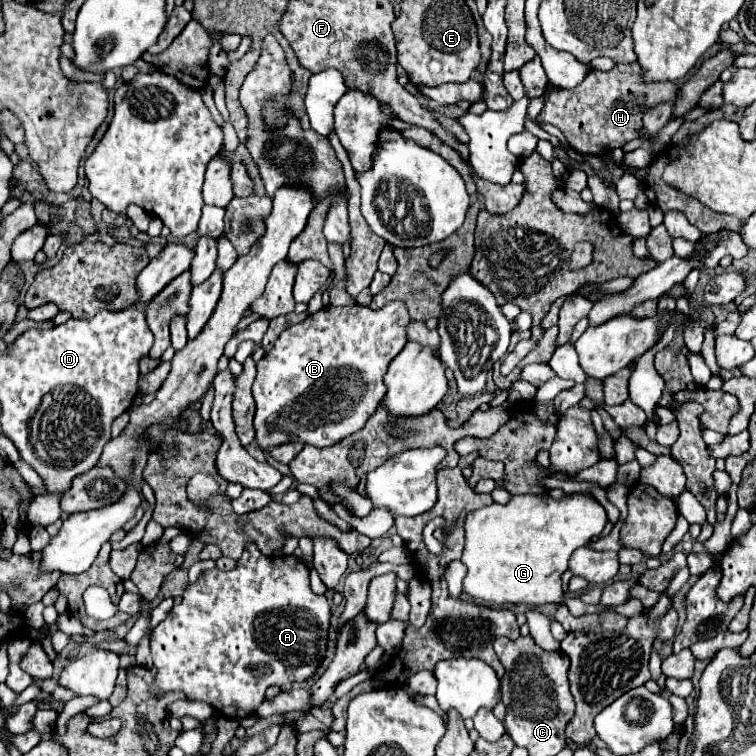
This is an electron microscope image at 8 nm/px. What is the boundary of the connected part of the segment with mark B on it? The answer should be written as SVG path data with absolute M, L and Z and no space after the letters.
M391 301L381 309L363 305L355 307L323 307L315 315L309 315L303 323L287 327L275 347L257 363L257 379L253 383L255 411L255 443L259 449L273 449L281 443L311 443L315 447L329 447L359 431L373 415L381 399L385 397L383 375L393 357L407 343L407 325L411 315L401 301Z

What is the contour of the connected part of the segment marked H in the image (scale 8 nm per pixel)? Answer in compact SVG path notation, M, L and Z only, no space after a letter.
M637 63L615 65L611 71L591 69L575 89L549 89L544 93L545 103L537 122L553 123L559 127L577 153L599 155L603 151L623 147L627 141L639 139L645 111L661 103L673 105L677 95L679 87L675 83L643 83Z

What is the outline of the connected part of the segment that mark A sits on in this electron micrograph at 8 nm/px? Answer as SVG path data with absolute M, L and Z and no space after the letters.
M245 543L245 551L237 561L237 567L231 571L219 571L219 569L209 569L205 571L195 585L189 585L183 593L183 601L171 609L165 621L161 621L153 633L151 633L151 655L153 663L157 667L157 683L151 687L151 693L163 693L163 691L183 691L187 699L191 701L205 701L215 707L215 711L223 717L229 719L243 719L243 717L253 717L257 713L257 707L263 703L265 691L271 685L287 685L287 683L303 683L309 677L313 677L327 655L327 637L329 637L329 623L331 623L331 605L325 595L315 595L309 587L309 569L307 565L293 557L293 555L283 555L283 557L267 557L261 555L259 547L255 543Z

